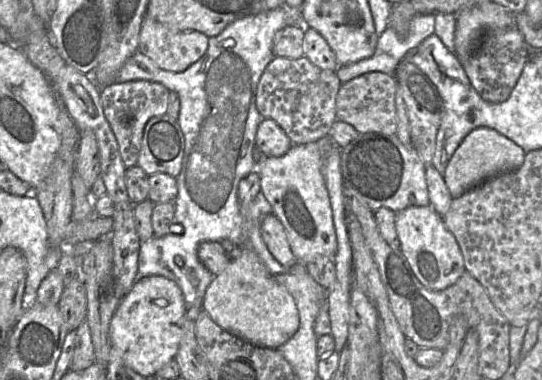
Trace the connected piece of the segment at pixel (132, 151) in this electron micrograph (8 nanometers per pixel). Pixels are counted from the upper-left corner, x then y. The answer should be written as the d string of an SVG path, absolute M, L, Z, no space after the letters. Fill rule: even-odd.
M149 80L115 82L101 88L100 97L104 115L117 139L126 168L137 164L143 131L148 120L166 113L169 92L161 83Z

